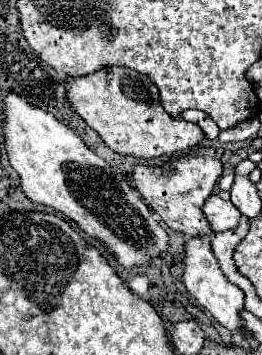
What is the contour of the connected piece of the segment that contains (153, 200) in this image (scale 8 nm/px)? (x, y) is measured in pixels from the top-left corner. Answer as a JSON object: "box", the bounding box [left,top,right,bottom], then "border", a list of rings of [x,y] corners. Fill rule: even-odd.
{"box":[131,156,223,236],"border":[[[179,156],[171,158],[165,164],[135,164],[131,170],[131,180],[139,196],[145,200],[145,204],[159,214],[161,222],[167,228],[173,228],[177,232],[183,232],[185,236],[213,236],[209,222],[203,216],[203,202],[211,196],[219,176],[223,174],[223,164],[217,158],[211,156]]]}

